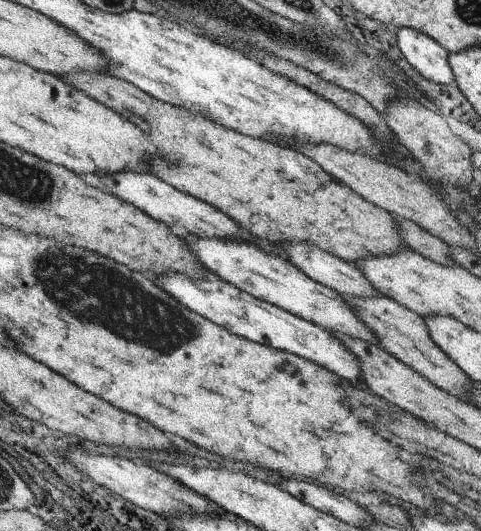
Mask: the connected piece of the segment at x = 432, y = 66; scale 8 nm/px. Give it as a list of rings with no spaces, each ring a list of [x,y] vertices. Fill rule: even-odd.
[[[409,27],[397,30],[397,48],[417,74],[435,84],[446,85],[454,80],[448,65],[448,53],[429,35]]]

